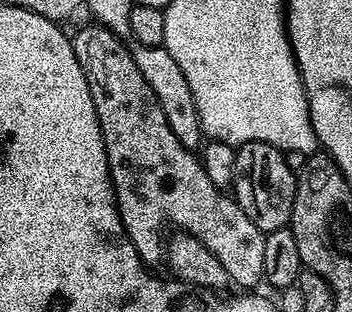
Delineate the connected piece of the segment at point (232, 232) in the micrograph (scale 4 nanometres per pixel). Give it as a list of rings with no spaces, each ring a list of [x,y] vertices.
[[[89,23],[78,34],[73,34],[74,54],[80,63],[80,67],[86,76],[86,82],[90,88],[92,95],[92,103],[96,107],[96,115],[100,123],[100,131],[104,139],[104,147],[106,148],[106,158],[108,159],[108,167],[110,168],[110,183],[114,186],[114,201],[118,205],[118,214],[122,220],[124,231],[128,235],[128,239],[132,239],[132,245],[136,247],[136,251],[140,255],[140,259],[145,261],[147,266],[154,267],[157,261],[161,262],[164,257],[164,242],[167,240],[168,232],[166,228],[169,225],[175,225],[173,228],[178,231],[185,231],[192,234],[196,239],[200,239],[200,243],[204,243],[204,247],[208,247],[208,251],[212,251],[212,255],[216,255],[216,259],[220,259],[220,263],[224,263],[224,271],[228,271],[231,282],[242,291],[254,291],[261,286],[264,281],[264,243],[266,242],[266,234],[262,233],[256,227],[256,223],[252,223],[252,219],[248,219],[248,215],[244,215],[244,211],[234,200],[229,192],[217,189],[212,183],[212,179],[208,179],[208,175],[204,171],[201,160],[191,150],[184,147],[184,143],[180,143],[180,139],[176,139],[176,135],[172,135],[172,127],[168,127],[168,119],[164,119],[164,111],[160,111],[160,103],[156,103],[156,95],[152,95],[152,87],[144,79],[144,75],[140,75],[140,70],[136,67],[136,63],[132,63],[132,55],[128,51],[126,42],[121,41],[112,31],[108,31],[103,25],[97,23]]]

